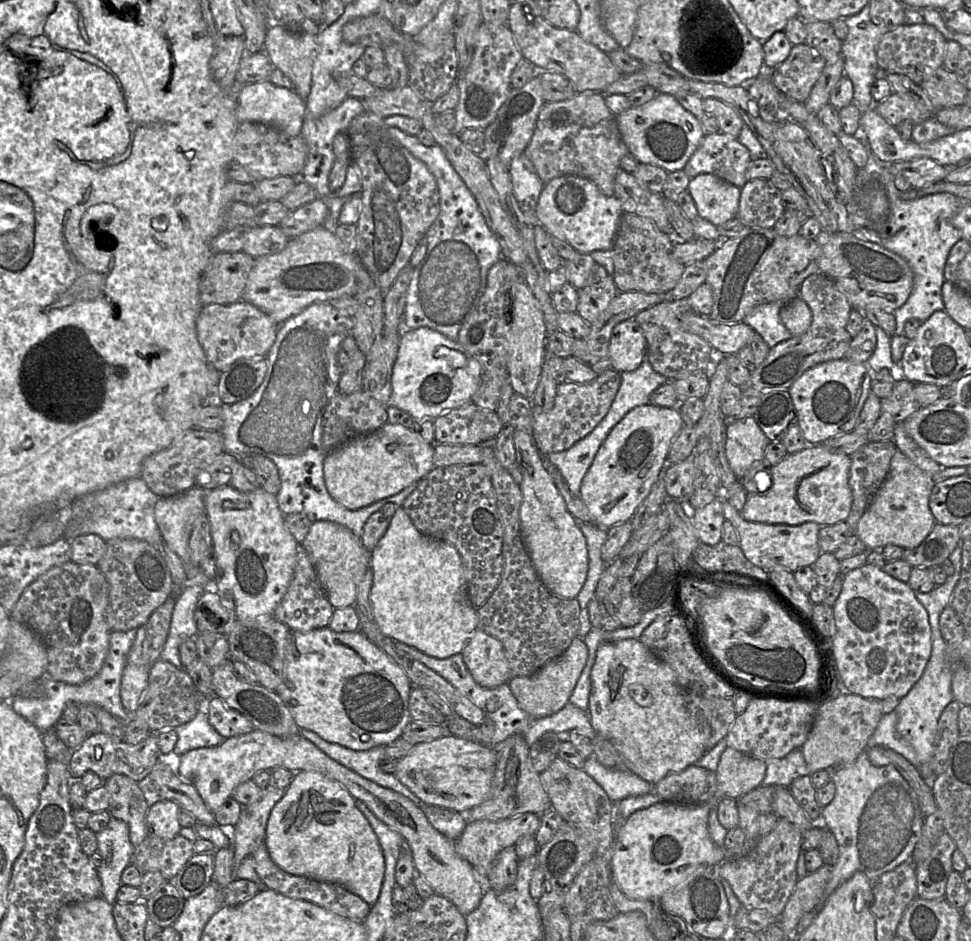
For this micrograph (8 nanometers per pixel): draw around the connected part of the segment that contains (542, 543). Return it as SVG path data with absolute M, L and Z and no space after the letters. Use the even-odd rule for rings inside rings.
M521 430L514 431L516 463L523 475L520 484L523 500L520 508L521 533L534 568L544 586L556 596L574 599L581 591L588 572L588 551L586 539L578 526L578 521L567 509L565 500L544 467L544 456L538 451L531 435Z

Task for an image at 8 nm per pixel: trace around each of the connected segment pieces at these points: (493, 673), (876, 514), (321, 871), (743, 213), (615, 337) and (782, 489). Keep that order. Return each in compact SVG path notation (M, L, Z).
M475 630L462 657L475 682L484 688L495 688L511 679L503 644L482 630Z
M896 449L886 479L857 523L856 535L868 550L893 544L904 549L919 546L931 532L936 520L929 508L929 497L935 485L930 473L922 470Z
M294 772L284 796L275 805L268 819L264 843L273 862L283 871L318 882L343 886L370 906L377 902L385 874L384 854L377 835L357 808L356 799L340 783L322 773Z
M770 179L748 180L740 188L736 218L746 227L773 228L784 210L781 190Z
M635 319L618 323L612 330L609 343L611 368L630 372L638 369L646 358L647 341Z
M824 443L787 454L772 467L771 487L763 493L748 494L740 514L749 522L775 525L815 522L822 527L845 521L853 502L849 485L850 465L850 455L831 452Z

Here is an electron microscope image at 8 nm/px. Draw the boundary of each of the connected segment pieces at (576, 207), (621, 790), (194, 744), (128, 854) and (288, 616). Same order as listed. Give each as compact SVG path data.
M566 175L544 185L537 202L535 219L551 236L568 242L579 253L590 254L612 248L623 214L616 197L604 195L589 179Z
M593 755L585 760L583 771L595 780L613 803L647 794L653 789L653 785L630 771L603 766Z
M198 712L192 721L175 728L175 731L178 741L174 750L169 755L162 756L167 759L167 764L175 775L178 775L178 764L183 754L195 749L215 748L226 741L211 726L208 714L203 712Z
M110 819L107 827L96 834L101 866L96 869L101 882L101 896L111 905L117 903L117 893L122 886L121 875L132 864L134 846L129 838L127 823Z
M298 543L297 561L292 579L273 616L291 631L309 632L314 629L327 627L333 611L334 608L326 597L307 552Z

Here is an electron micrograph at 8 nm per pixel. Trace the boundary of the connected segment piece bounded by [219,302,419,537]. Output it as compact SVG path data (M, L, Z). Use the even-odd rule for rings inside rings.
M315 302L301 313L290 317L278 326L276 340L266 355L267 371L261 385L248 398L233 404L220 404L223 413L223 426L219 430L223 437L224 452L237 457L256 454L269 458L277 467L281 487L277 493L279 509L284 515L304 513L310 521L328 520L349 528L356 536L361 537L367 519L387 503L401 507L404 500L417 489L419 481L412 483L404 490L369 506L350 510L336 502L328 492L324 480L323 467L327 455L322 445L323 414L325 408L339 391L338 384L342 367L337 359L341 342L352 336L354 323L351 317L343 315L329 302Z

